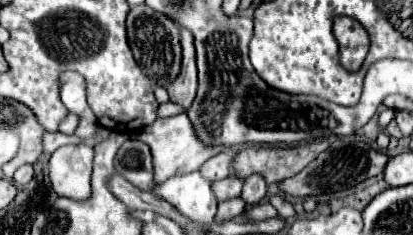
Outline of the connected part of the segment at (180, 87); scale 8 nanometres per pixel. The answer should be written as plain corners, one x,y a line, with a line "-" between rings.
179,27
181,33
181,47
183,47
183,61
181,61
181,73
173,83
167,85
169,99
175,103
181,103
185,109
189,109
195,91
197,91
197,67
195,67
195,45
191,31

